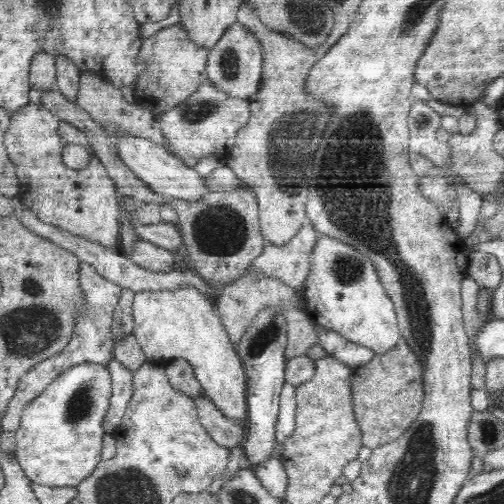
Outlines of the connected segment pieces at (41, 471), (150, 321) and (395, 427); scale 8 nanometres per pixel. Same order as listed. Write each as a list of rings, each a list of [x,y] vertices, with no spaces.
[[[82,363],[59,374],[34,400],[28,403],[28,406],[24,408],[24,412],[22,413],[20,426],[13,432],[13,436],[15,437],[17,446],[15,458],[32,483],[48,487],[71,486],[72,488],[77,488],[78,484],[80,484],[86,476],[90,476],[92,470],[96,470],[96,466],[98,466],[98,463],[101,461],[102,436],[106,433],[102,424],[104,424],[104,416],[108,414],[110,396],[112,396],[112,380],[110,379],[107,365]]]
[[[191,286],[156,292],[144,290],[135,293],[132,314],[133,335],[148,362],[187,360],[203,388],[202,396],[208,397],[224,416],[244,426],[248,418],[246,375],[236,346],[229,339],[214,303]]]
[[[399,340],[395,347],[385,353],[375,354],[370,362],[352,369],[352,405],[363,446],[376,448],[400,438],[418,418],[424,402],[424,365],[418,355],[408,347],[406,340]]]

